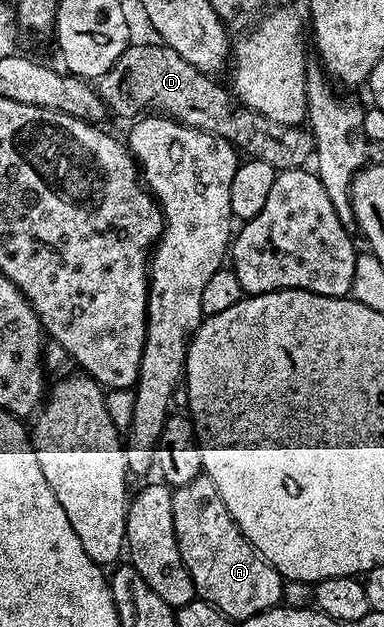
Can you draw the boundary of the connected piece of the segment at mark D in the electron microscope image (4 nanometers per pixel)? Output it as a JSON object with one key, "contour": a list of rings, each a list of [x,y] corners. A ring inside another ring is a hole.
{"contour":[[[159,42],[130,43],[108,72],[96,81],[99,98],[112,115],[134,119],[146,105],[168,118],[224,138],[246,157],[264,160],[277,172],[302,169],[314,155],[315,138],[301,126],[270,122],[264,114],[240,104],[212,75],[201,73],[184,57]]]}

